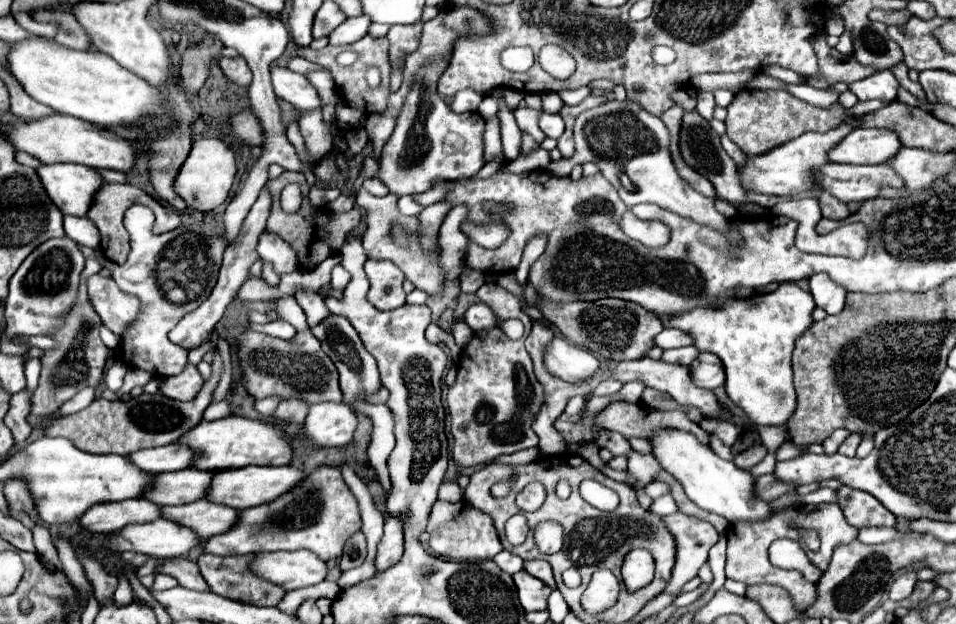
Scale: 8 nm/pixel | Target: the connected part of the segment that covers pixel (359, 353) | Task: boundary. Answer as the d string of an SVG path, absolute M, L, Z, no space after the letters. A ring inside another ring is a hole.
M330 314L322 324L316 324L312 328L312 334L320 340L324 352L330 356L330 360L334 362L334 366L340 372L340 388L344 392L344 402L346 404L350 404L354 408L354 400L358 400L358 398L364 400L364 394L376 392L380 388L376 360L366 352L358 332L354 330L354 326L344 316Z

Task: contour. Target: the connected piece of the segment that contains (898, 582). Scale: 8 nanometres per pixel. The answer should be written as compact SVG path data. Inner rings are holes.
M912 570L912 572L906 572L906 574L898 576L898 578L892 582L890 590L888 590L888 596L890 596L890 600L894 600L894 602L900 602L900 600L908 598L908 596L912 594L912 590L914 590L916 582L918 582L916 570Z

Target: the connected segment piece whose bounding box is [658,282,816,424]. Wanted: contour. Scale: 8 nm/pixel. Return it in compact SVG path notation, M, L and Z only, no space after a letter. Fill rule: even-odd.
M794 282L780 284L774 292L754 294L750 298L726 300L722 308L692 308L682 316L660 316L666 328L680 328L694 336L694 346L704 352L714 352L726 368L726 392L734 404L738 404L752 424L786 424L796 406L796 394L792 386L792 350L798 336L802 336L812 324L812 310L816 308L810 292L802 290Z

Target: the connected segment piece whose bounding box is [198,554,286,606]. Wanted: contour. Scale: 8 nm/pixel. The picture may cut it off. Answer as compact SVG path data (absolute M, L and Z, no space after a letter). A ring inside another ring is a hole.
M200 554L198 556L198 568L204 576L204 580L208 582L210 590L220 594L220 596L226 596L226 598L232 598L232 600L240 600L240 602L248 602L248 604L254 604L254 606L276 606L278 600L282 600L282 596L286 594L286 590L278 584L270 584L268 580L262 580L258 576L252 576L250 572L250 562L254 560L254 554L246 554L246 556L210 556L210 554ZM204 572L218 572L208 576Z

